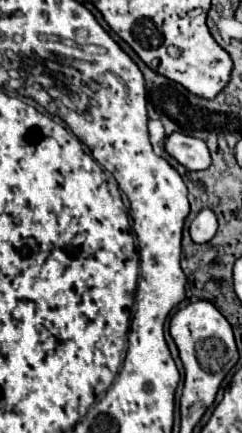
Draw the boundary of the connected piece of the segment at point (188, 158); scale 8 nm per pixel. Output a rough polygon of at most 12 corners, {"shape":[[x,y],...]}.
{"shape":[[171,133],[165,151],[189,171],[211,165],[207,145]]}

